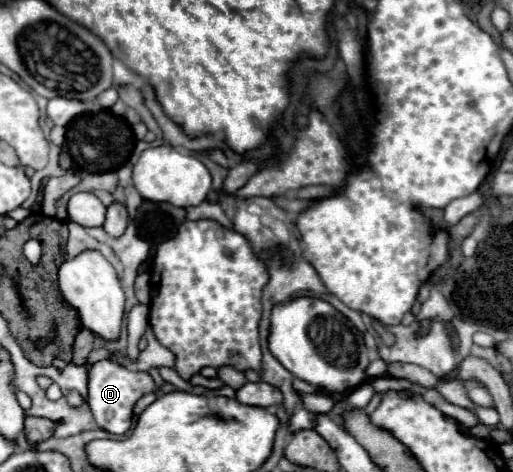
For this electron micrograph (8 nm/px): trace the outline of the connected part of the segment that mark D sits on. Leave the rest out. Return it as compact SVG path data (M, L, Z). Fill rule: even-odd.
M110 359L96 361L88 373L88 405L98 427L108 433L126 433L132 427L132 409L136 401L150 391L154 391L154 381L148 373L130 371L124 365L114 363Z

